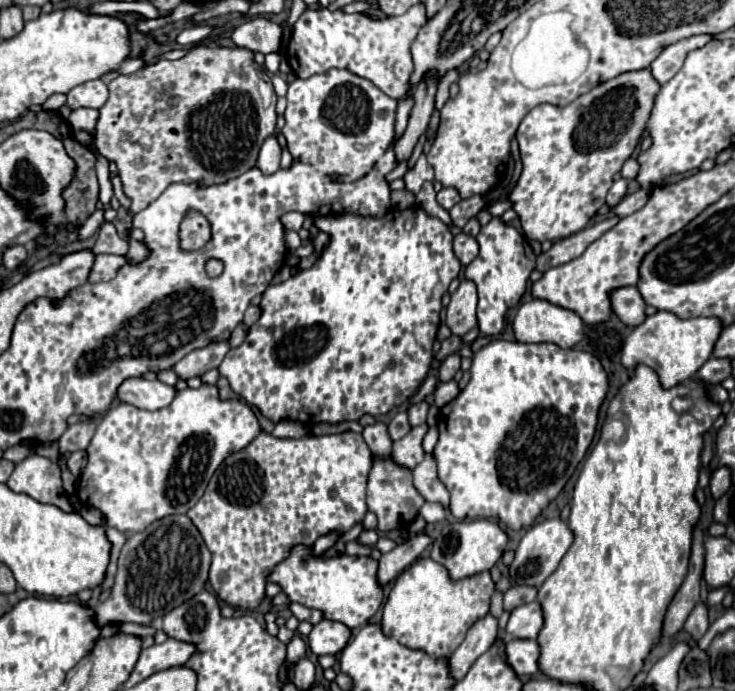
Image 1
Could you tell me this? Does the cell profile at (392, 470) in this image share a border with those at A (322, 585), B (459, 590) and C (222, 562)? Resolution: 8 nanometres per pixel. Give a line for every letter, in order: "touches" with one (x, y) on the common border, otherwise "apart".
A: apart
B: apart
C: touches (367, 482)

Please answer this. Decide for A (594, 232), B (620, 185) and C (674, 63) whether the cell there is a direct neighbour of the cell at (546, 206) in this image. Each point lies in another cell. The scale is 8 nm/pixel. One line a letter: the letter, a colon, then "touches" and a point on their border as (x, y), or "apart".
A: touches (574, 233)
B: touches (609, 189)
C: touches (653, 77)

